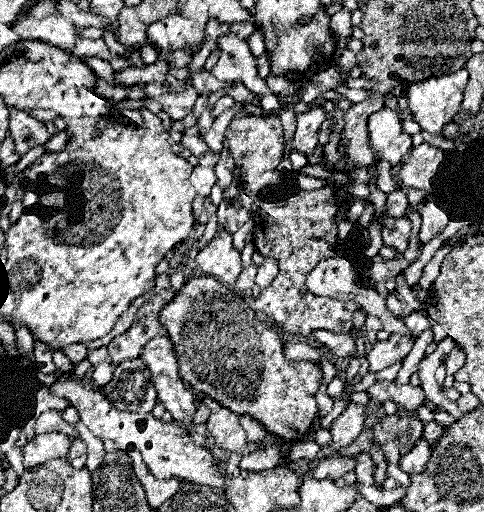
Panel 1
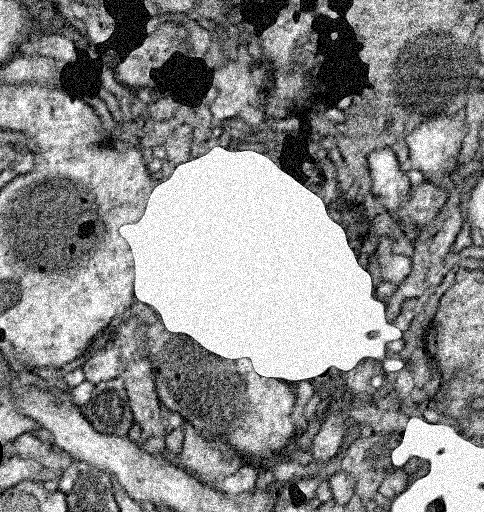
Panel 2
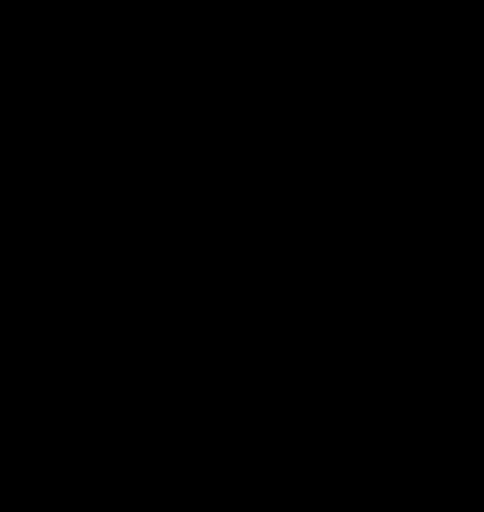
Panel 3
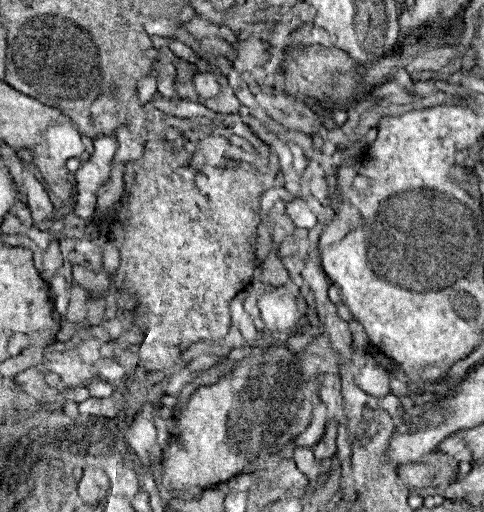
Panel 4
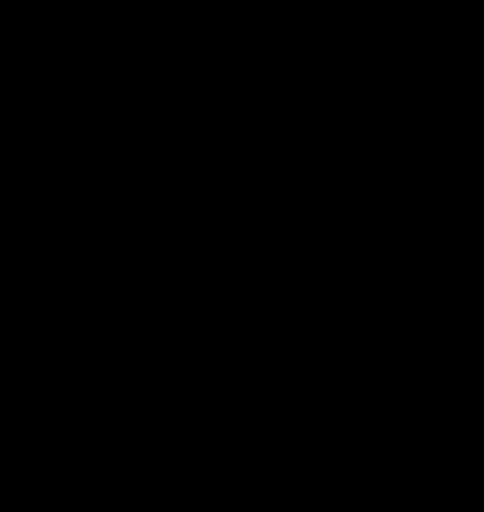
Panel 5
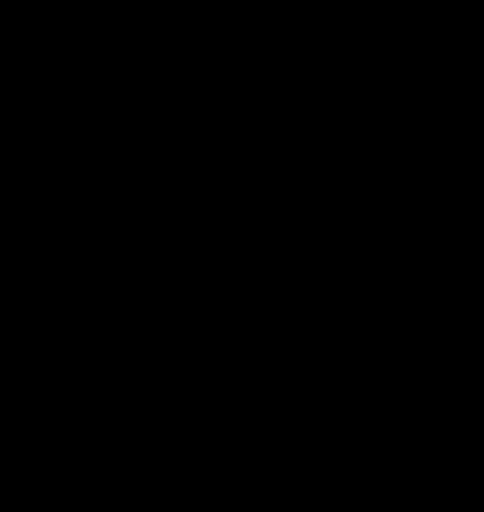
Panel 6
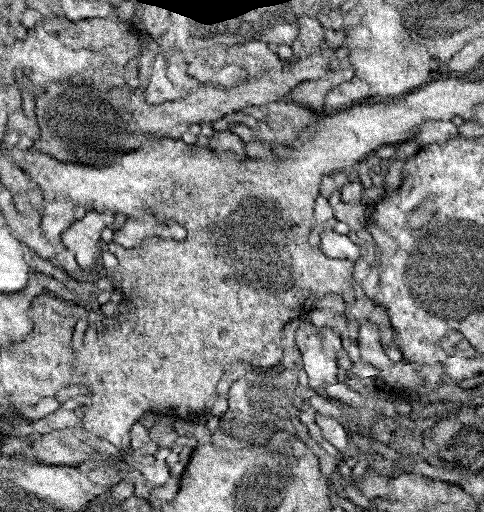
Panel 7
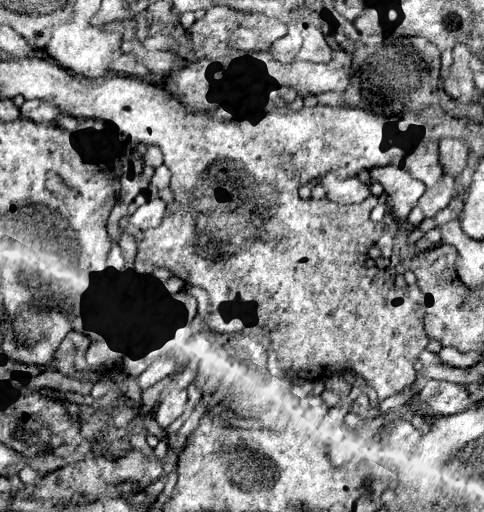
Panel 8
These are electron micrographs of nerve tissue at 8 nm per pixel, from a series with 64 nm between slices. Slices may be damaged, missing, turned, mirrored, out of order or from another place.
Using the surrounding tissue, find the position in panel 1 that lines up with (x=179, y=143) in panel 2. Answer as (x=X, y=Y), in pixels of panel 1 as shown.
(x=181, y=105)

